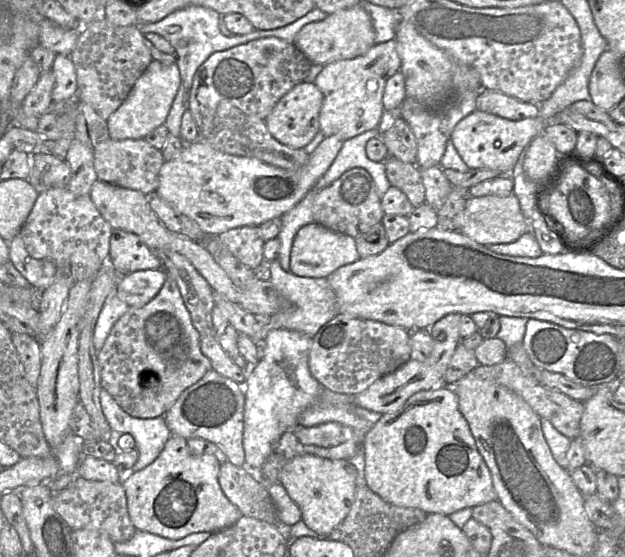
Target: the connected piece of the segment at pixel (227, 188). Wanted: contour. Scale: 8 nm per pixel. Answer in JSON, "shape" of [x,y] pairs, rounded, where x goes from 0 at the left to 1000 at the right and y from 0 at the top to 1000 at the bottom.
{"shape":[[[522,246],[485,300],[466,307],[410,284],[357,275],[315,250],[298,257],[283,282],[261,293],[250,345],[283,381],[310,395],[331,424],[381,408],[413,408],[469,373],[522,311],[549,257],[544,246]]]}

